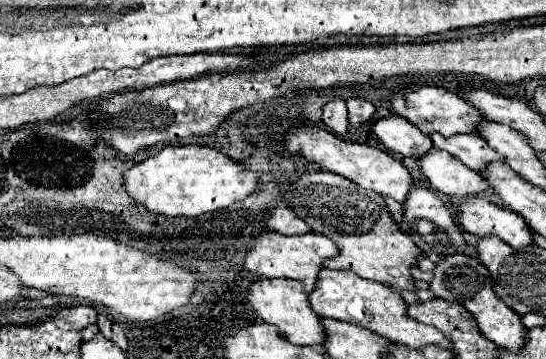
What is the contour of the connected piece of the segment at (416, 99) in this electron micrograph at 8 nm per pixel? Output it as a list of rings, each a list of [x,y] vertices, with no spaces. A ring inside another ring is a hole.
[[[415,86],[415,88],[405,88],[397,92],[391,100],[393,110],[413,122],[421,132],[431,134],[431,132],[441,132],[443,136],[455,136],[455,134],[477,134],[477,122],[481,122],[483,112],[479,112],[475,106],[471,106],[461,94],[449,92],[447,88],[439,86]]]

